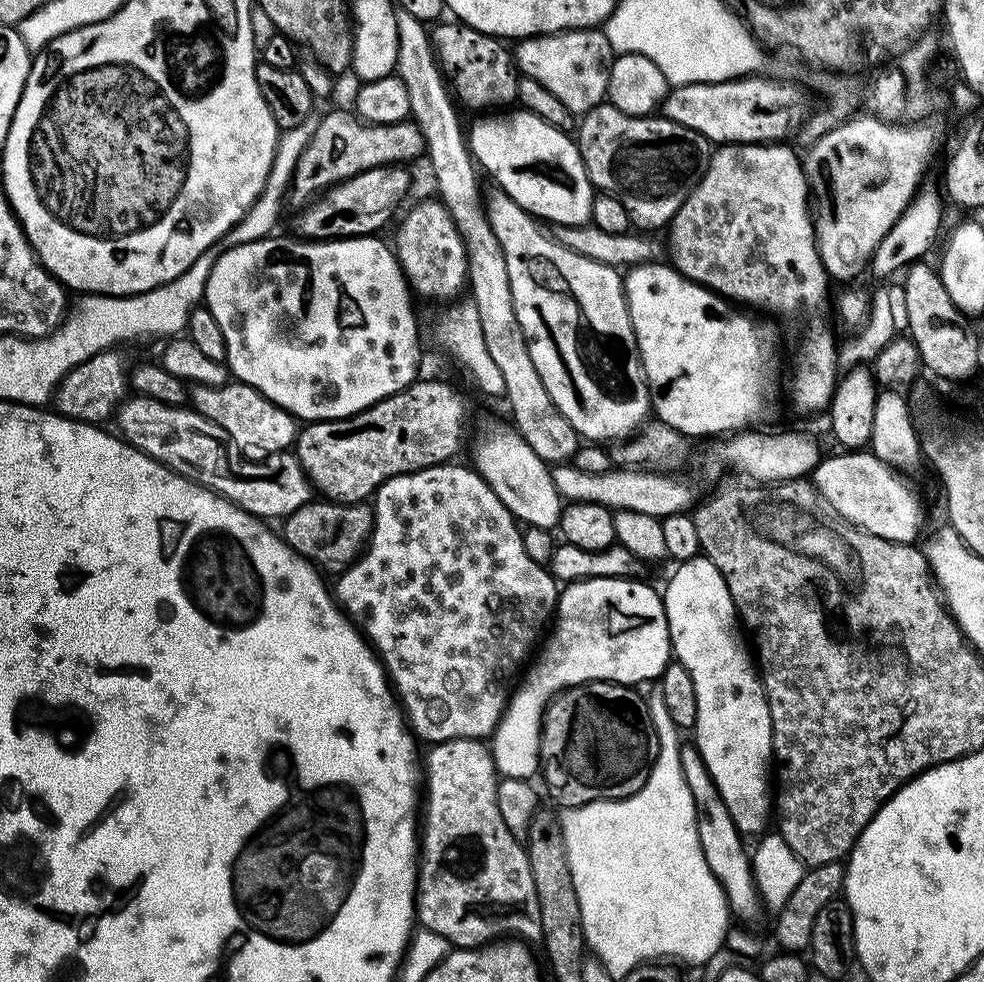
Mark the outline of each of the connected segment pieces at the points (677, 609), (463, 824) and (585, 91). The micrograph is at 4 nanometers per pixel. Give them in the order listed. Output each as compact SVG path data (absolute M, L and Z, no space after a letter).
M699 554L684 563L677 563L675 568L676 573L669 578L668 585L662 588L662 599L675 659L682 666L686 666L686 670L690 670L690 678L694 678L694 694L698 694L694 743L702 754L702 762L706 764L710 778L714 778L714 786L722 802L726 802L726 810L730 812L730 818L736 823L737 830L741 834L760 834L767 829L764 827L768 820L770 824L770 817L774 812L774 792L770 787L770 769L774 764L772 723L760 673L754 663L753 653L742 635L730 590L726 590L726 582L722 574L718 574L718 566L714 566L714 562Z
M443 740L429 747L428 757L422 760L422 784L426 791L422 796L422 835L418 840L418 875L416 877L416 912L419 923L427 931L446 938L456 948L482 948L497 940L519 938L525 942L539 941L542 926L538 914L538 894L534 894L534 874L530 874L530 862L525 845L510 834L506 821L498 810L498 773L489 745L484 740Z
M599 27L578 28L551 34L530 36L514 48L514 63L529 80L536 80L558 102L568 107L569 113L583 114L605 103L608 95L608 65L614 53L606 34Z

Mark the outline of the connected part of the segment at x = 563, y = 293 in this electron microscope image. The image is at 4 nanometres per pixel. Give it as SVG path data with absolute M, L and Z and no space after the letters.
M496 194L496 197L489 204L487 201L486 211L490 226L502 246L503 254L506 258L506 270L510 274L510 292L514 298L514 310L516 311L516 317L518 318L518 324L522 330L522 334L526 338L526 346L530 350L530 360L534 362L534 368L538 372L538 376L540 376L540 380L542 380L546 390L548 390L553 404L571 422L579 437L587 441L608 442L604 440L612 440L611 442L623 442L627 440L645 420L649 419L650 393L648 390L648 379L640 361L640 351L636 345L634 326L628 313L628 299L624 296L624 281L621 273L617 269L606 266L602 262L591 260L574 250L570 250L565 244L561 244L559 240L549 235L549 233L548 237L539 228L541 225L538 223L537 217L530 215L526 210L522 210L506 195Z

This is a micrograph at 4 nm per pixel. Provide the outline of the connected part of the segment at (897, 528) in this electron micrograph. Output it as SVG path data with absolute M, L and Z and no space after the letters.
M848 450L844 456L825 455L820 460L810 479L816 491L828 503L829 509L837 512L851 527L874 534L883 540L899 544L913 543L920 532L924 512L920 500L903 480L903 475L888 467L868 450Z

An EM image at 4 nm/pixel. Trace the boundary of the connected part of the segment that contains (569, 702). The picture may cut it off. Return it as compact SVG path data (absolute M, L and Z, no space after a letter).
M595 680L567 688L549 702L540 731L539 771L542 776L544 772L544 784L552 795L551 803L557 809L580 808L595 800L625 800L642 790L659 756L660 744L645 697L636 692L639 691L627 684Z

